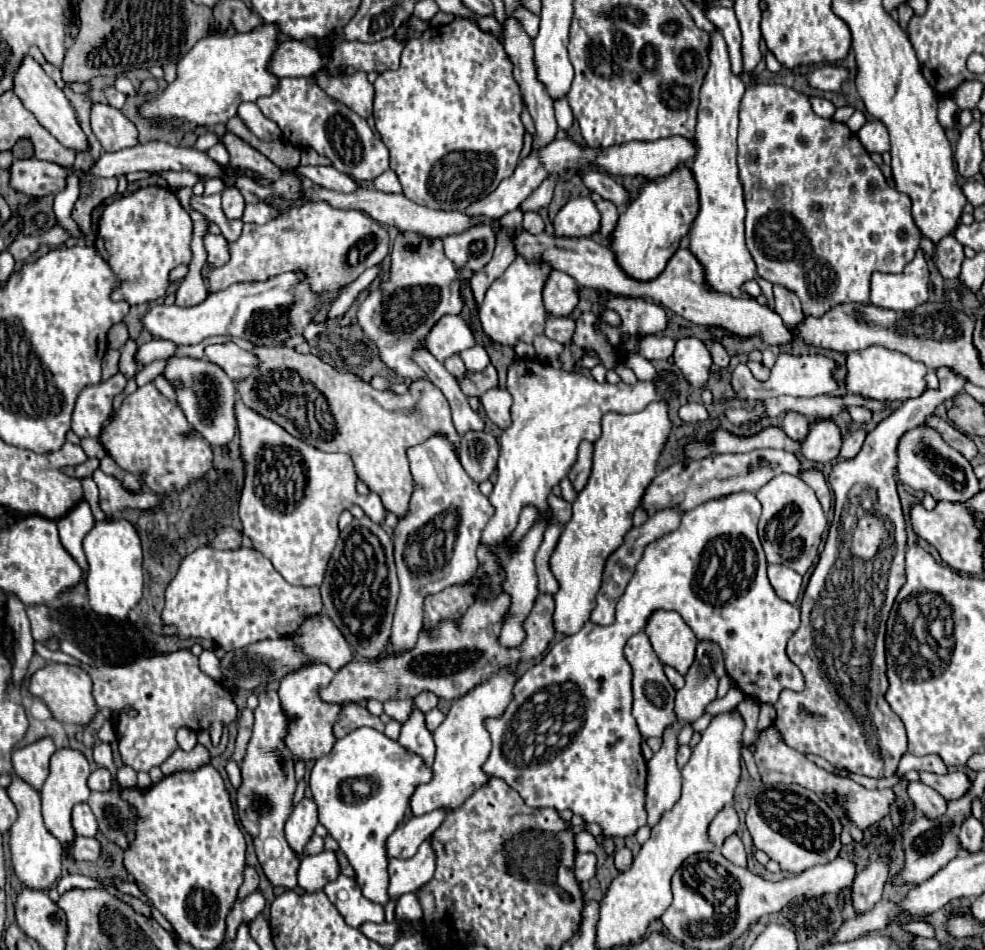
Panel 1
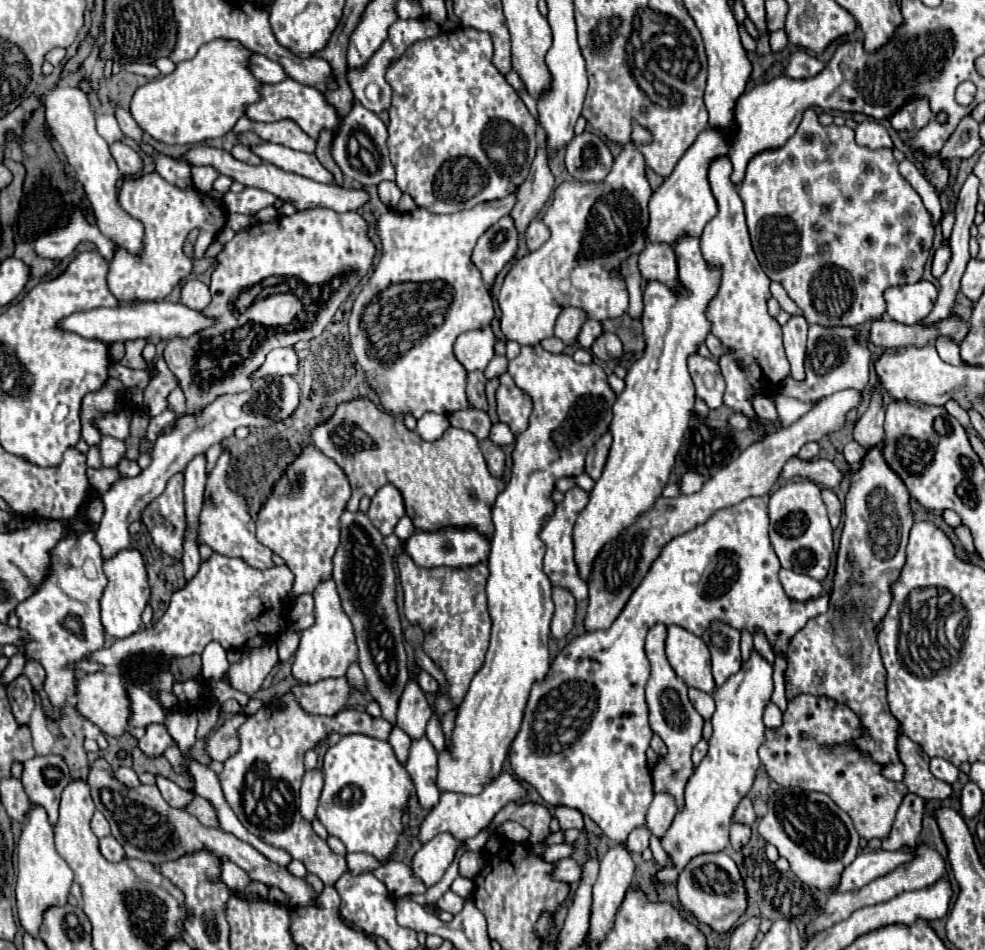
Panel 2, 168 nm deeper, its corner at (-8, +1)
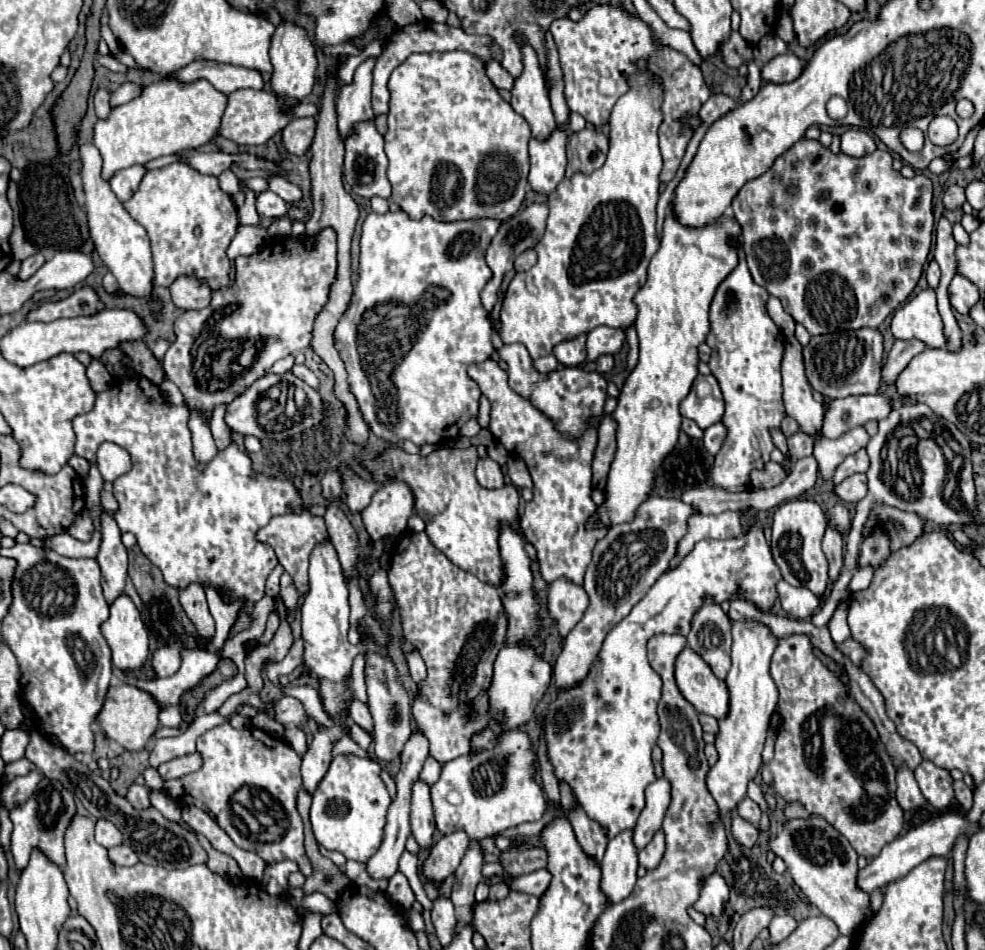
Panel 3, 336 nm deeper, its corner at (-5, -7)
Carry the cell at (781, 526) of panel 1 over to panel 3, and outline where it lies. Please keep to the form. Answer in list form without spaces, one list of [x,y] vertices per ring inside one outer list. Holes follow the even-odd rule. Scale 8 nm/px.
[[[805,498],[789,500],[777,506],[773,516],[771,552],[777,566],[781,568],[783,580],[789,582],[791,586],[805,586],[817,596],[825,592],[829,582],[829,574],[827,574],[829,566],[821,550],[821,538],[825,534],[825,526],[827,526],[827,518],[821,506],[815,500],[805,500]]]

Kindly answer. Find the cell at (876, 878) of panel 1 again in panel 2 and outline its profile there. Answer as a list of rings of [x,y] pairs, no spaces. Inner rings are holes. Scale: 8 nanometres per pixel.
[[[908,792],[898,808],[888,840],[882,842],[882,850],[898,850],[904,844],[912,846],[912,842],[918,840],[918,834],[922,830],[922,812],[924,798]]]

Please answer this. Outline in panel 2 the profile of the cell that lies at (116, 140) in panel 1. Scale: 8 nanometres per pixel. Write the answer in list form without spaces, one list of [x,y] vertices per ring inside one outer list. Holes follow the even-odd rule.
[[[114,142],[110,146],[110,152],[124,176],[140,176],[142,174],[142,166],[144,166],[142,158],[130,146],[126,146],[122,142]]]

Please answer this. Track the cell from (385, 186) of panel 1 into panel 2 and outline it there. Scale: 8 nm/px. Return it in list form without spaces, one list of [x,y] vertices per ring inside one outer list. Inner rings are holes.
[[[382,182],[382,184],[378,184],[378,196],[388,208],[392,208],[392,206],[398,204],[402,190],[394,182]]]

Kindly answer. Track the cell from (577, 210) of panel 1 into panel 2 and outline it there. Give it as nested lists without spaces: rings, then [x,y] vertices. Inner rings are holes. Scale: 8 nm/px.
[[[632,122],[630,142],[622,146],[620,154],[602,182],[562,182],[554,188],[552,204],[544,212],[542,222],[550,228],[550,238],[532,254],[522,256],[512,270],[506,274],[498,304],[502,310],[500,328],[506,340],[518,344],[538,344],[554,334],[554,322],[566,306],[582,308],[592,320],[618,318],[628,310],[628,290],[626,282],[618,276],[620,266],[628,256],[638,256],[648,244],[648,200],[652,198],[652,188],[646,178],[646,160],[636,148],[638,144],[652,142],[648,128]]]

